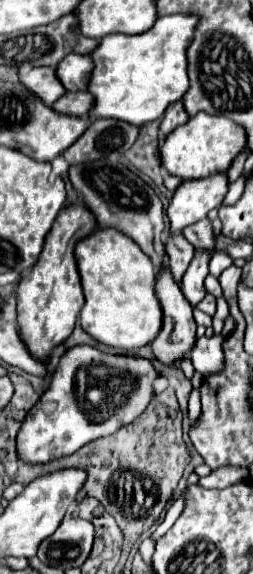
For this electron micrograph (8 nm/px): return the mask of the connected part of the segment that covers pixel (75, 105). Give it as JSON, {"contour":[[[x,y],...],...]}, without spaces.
{"contour":[[[66,92],[52,104],[52,108],[60,114],[72,114],[72,116],[86,116],[92,106],[92,96],[88,92]]]}

